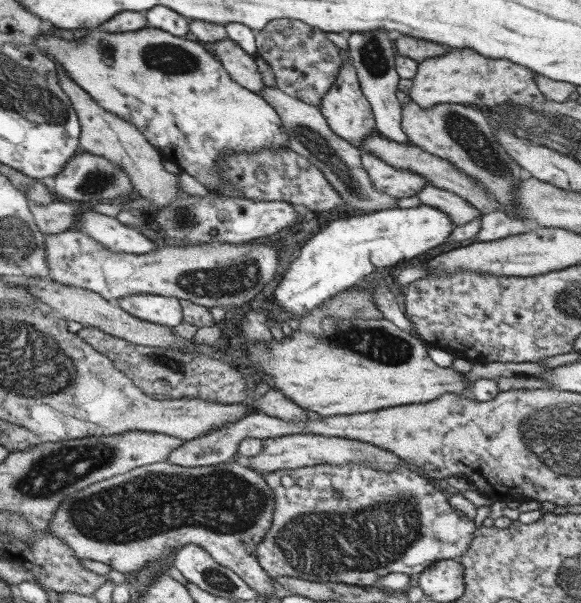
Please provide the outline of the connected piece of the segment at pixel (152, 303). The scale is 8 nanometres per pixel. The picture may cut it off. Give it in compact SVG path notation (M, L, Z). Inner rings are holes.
M154 293L122 296L115 303L128 314L160 326L174 327L182 322L184 315L178 298Z

